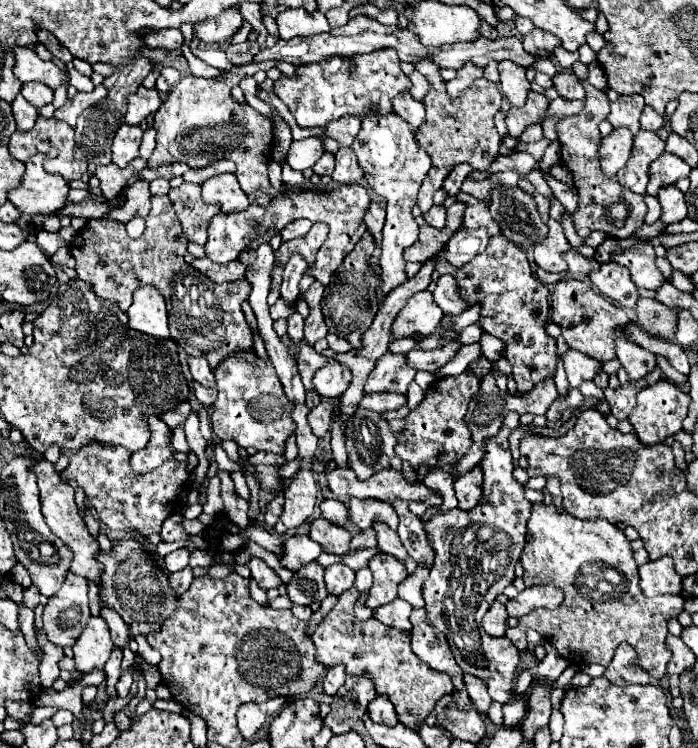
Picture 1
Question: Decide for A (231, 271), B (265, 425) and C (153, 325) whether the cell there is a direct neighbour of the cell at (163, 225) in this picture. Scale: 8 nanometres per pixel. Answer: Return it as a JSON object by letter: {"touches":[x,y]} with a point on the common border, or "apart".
{"A":{"touches":[211,279]},"B":{"touches":[231,354]},"C":{"touches":[163,297]}}

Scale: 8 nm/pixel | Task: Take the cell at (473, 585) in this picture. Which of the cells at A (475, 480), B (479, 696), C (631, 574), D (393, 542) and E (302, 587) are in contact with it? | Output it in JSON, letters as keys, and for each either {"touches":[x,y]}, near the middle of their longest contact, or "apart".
{"A":{"touches":[481,492]},"B":{"touches":[484,682]},"C":{"touches":[526,532]},"D":"apart","E":"apart"}

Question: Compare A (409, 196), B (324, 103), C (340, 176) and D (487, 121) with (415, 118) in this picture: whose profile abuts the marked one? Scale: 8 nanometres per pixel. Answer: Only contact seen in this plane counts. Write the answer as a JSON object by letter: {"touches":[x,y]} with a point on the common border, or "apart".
{"A":{"touches":[404,120]},"B":{"touches":[396,96]},"C":"apart","D":{"touches":[424,117]}}

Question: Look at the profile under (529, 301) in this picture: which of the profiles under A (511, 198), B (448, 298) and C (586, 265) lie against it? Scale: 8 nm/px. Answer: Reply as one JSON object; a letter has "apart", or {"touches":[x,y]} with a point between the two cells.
{"A":{"touches":[510,239]},"B":{"touches":[459,294]},"C":"apart"}

